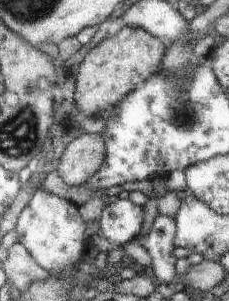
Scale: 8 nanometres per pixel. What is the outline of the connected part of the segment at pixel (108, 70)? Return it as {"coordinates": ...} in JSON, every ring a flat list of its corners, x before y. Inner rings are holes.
{"coordinates":[[124,26,113,37,95,45,78,67,74,98,86,117,96,117,104,109,116,107,124,97,149,81,161,69,166,51,166,41,149,32]]}

